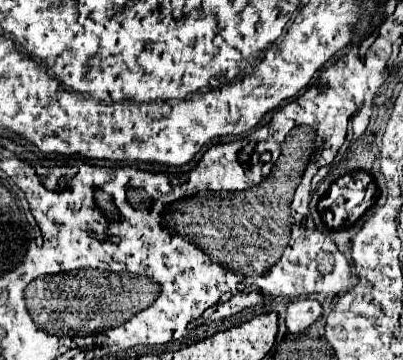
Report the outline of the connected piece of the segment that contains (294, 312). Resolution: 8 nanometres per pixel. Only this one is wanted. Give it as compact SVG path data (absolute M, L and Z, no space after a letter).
M296 299L288 305L286 327L290 333L300 333L308 329L322 313L322 305L316 299Z

